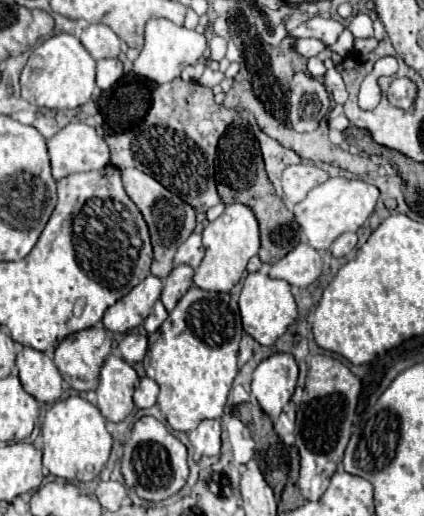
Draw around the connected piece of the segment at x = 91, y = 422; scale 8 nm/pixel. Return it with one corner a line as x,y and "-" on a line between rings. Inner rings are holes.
70,396
56,402
42,420
42,454
44,466
56,478
64,478
72,484
94,480
108,462
112,436
106,430
106,420
94,404
80,396

